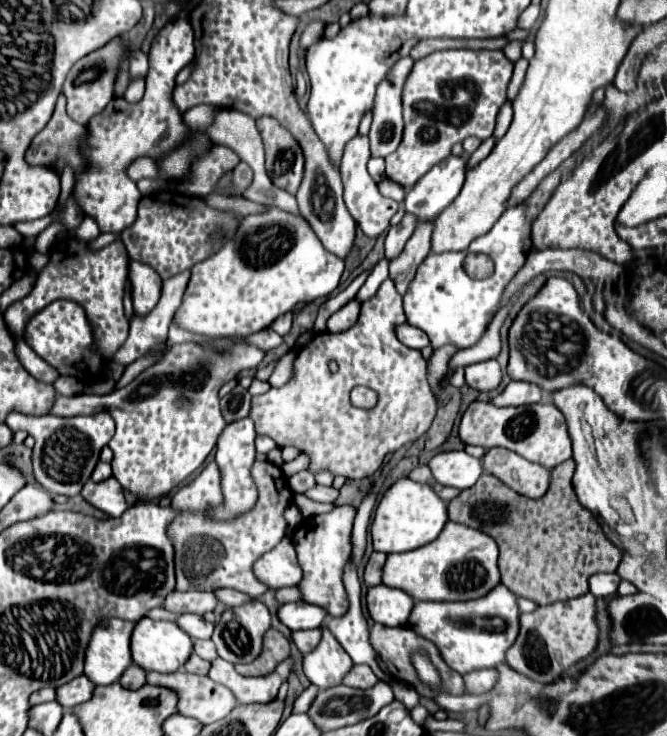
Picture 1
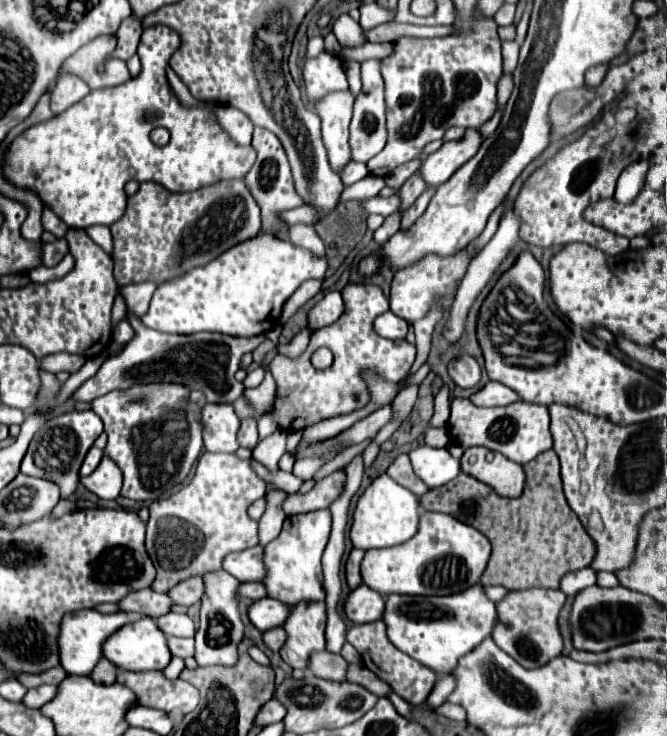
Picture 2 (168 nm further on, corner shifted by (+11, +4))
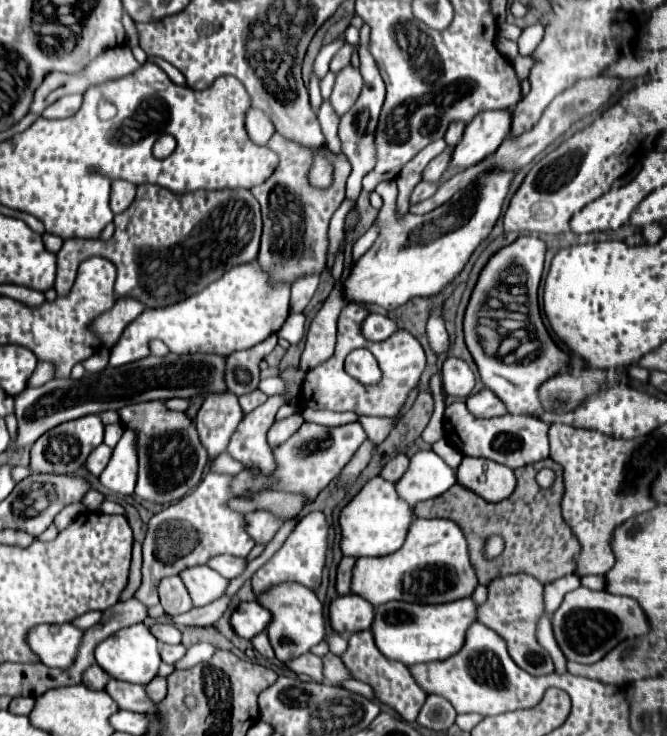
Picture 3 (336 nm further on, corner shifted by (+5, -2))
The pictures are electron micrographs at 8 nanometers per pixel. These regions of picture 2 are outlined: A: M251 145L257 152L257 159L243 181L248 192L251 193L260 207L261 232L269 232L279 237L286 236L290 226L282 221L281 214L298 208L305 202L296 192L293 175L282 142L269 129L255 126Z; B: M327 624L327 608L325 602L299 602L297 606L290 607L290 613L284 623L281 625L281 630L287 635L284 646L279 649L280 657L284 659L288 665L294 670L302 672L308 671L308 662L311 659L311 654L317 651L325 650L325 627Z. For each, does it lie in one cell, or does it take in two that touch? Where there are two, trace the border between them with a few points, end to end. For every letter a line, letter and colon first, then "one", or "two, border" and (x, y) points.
A: one
B: one

